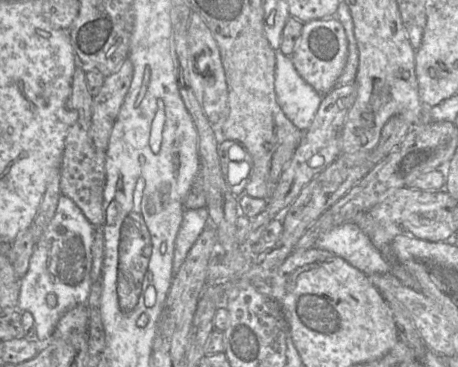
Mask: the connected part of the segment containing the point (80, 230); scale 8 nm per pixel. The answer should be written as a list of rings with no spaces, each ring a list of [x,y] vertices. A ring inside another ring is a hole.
[[[61,195],[55,215],[41,238],[36,242],[27,272],[20,280],[17,309],[28,311],[32,314],[36,326],[36,336],[39,341],[46,341],[51,338],[59,319],[67,311],[87,302],[92,285],[90,272],[93,262],[92,245],[94,234],[95,227],[88,221],[81,209],[70,198]],[[50,293],[56,296],[55,306],[50,306],[46,302],[46,296]]]

